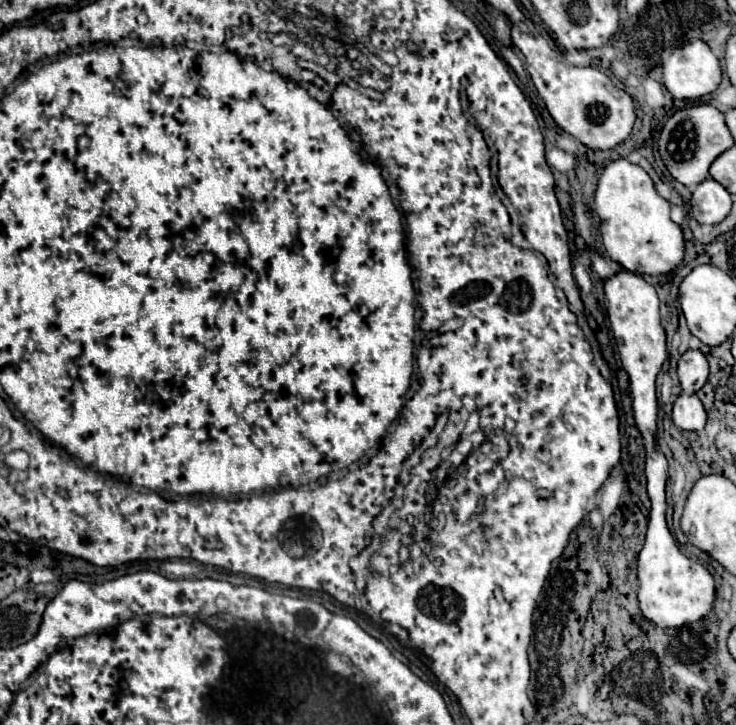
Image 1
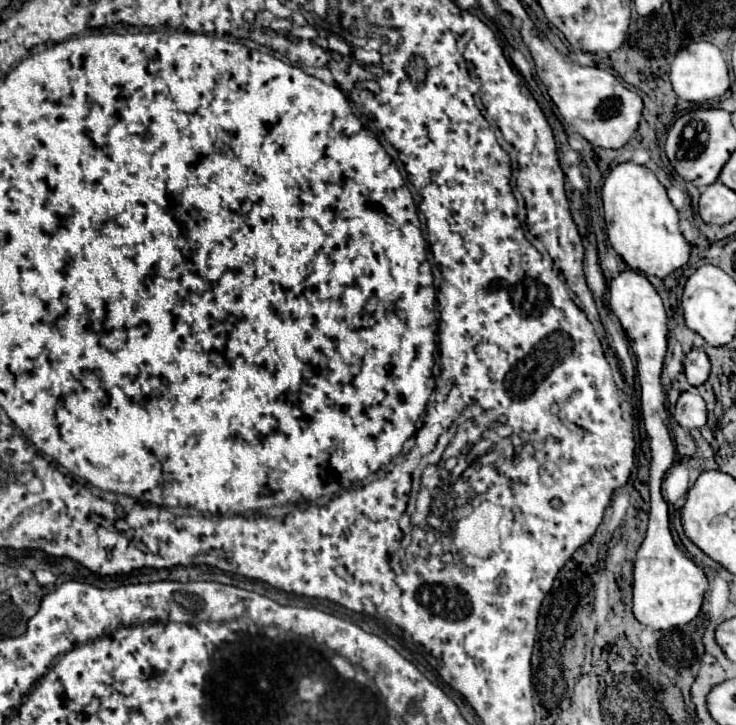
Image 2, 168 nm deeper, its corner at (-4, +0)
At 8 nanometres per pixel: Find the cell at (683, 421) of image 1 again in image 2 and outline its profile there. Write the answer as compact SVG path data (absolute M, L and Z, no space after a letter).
M682 393L678 403L676 403L676 413L674 419L684 427L684 429L696 429L706 425L706 403L700 395L696 393Z

